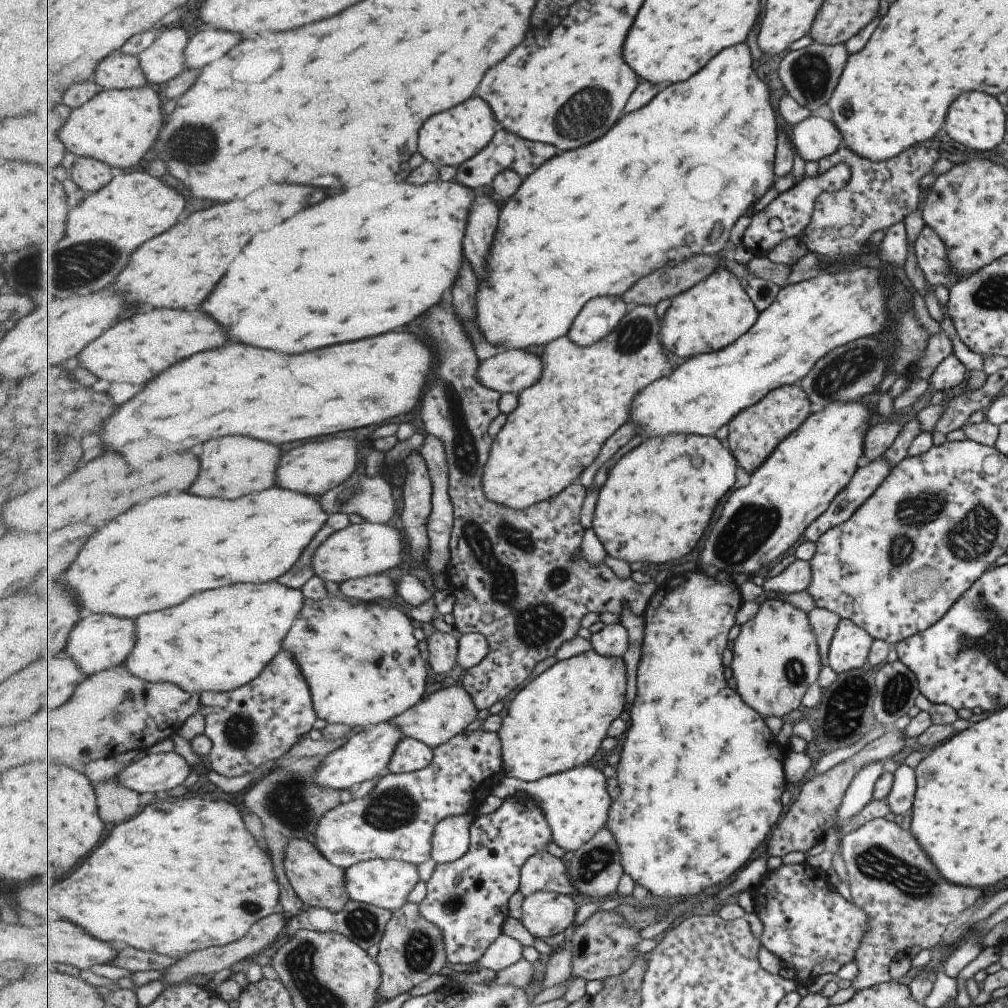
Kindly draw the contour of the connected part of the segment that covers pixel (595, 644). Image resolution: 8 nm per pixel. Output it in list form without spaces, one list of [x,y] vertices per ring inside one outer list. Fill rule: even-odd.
[[[619,622],[619,624],[607,625],[592,634],[590,642],[592,648],[603,656],[623,658],[629,648],[629,634],[627,628]]]

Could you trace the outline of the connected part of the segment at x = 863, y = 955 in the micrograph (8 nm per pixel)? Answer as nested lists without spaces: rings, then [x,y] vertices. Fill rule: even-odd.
[[[876,818],[845,836],[839,836],[839,839],[851,901],[869,916],[868,936],[860,942],[860,948],[856,950],[856,957],[853,960],[857,972],[850,981],[856,991],[889,982],[891,978],[887,972],[888,963],[907,956],[908,950],[913,946],[921,950],[932,950],[933,946],[944,940],[950,930],[951,922],[955,922],[965,908],[973,906],[973,902],[982,894],[981,888],[953,886],[945,882],[941,876],[937,878],[935,866],[925,856],[925,852],[921,850],[910,830],[901,830],[893,821]]]

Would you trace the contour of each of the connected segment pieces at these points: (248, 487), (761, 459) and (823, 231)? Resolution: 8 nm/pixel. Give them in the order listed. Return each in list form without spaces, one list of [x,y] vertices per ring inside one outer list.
[[[229,436],[221,440],[211,440],[205,444],[201,454],[201,478],[193,484],[191,494],[201,494],[209,498],[241,498],[253,492],[272,489],[275,484],[275,470],[281,460],[281,448],[269,442]]]
[[[800,384],[779,387],[747,410],[741,411],[729,424],[727,447],[735,455],[738,465],[750,476],[764,465],[764,462],[776,452],[776,448],[795,433],[807,420],[811,412],[808,395]]]
[[[847,146],[837,148],[834,155],[820,158],[817,161],[817,174],[823,174],[838,160],[849,166],[851,176],[848,184],[841,190],[821,193],[816,199],[812,218],[803,234],[806,248],[817,256],[826,258],[857,254],[873,232],[885,232],[889,226],[901,222],[907,214],[915,212],[920,192],[918,180],[933,170],[933,164],[938,158],[939,154],[935,150],[925,146],[909,146],[897,156],[881,162],[861,158]]]

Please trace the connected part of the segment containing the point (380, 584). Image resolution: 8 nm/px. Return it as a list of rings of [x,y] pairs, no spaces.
[[[384,575],[366,576],[365,578],[356,578],[339,584],[341,594],[361,602],[373,604],[373,600],[379,598],[391,598],[399,594],[397,592],[397,582],[387,578]]]

